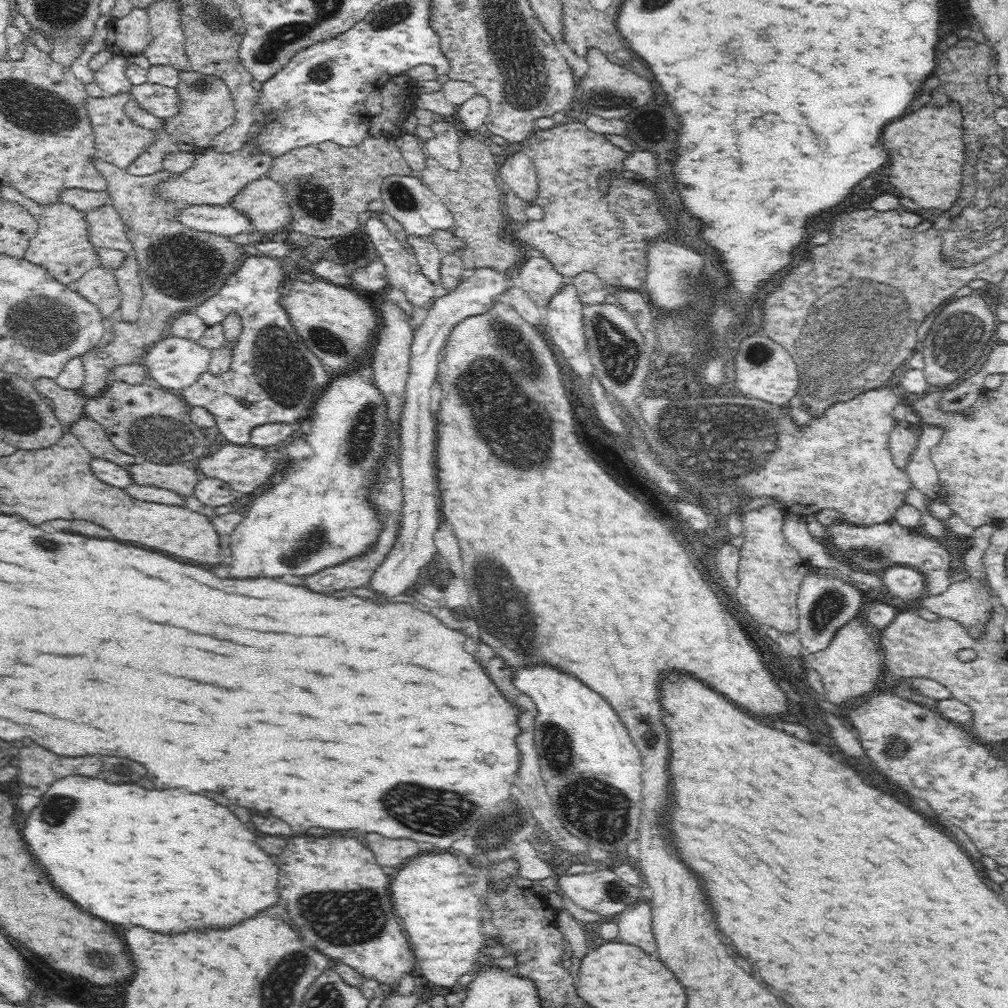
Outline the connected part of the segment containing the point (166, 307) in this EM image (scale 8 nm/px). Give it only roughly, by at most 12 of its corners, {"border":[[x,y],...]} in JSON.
{"border":[[96,158],[126,223],[143,301],[89,355],[80,391],[141,361],[184,310],[210,298],[243,258],[228,237],[177,220],[184,203]]}

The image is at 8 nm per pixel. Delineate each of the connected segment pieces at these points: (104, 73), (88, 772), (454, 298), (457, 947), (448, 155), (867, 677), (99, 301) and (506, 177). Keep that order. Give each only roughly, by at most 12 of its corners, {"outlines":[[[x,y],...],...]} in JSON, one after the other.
{"outlines":[[[116,54],[94,72],[105,96],[130,95],[128,60]],[[28,744],[16,756],[24,784],[48,784],[58,776],[96,776],[94,756],[58,756]],[[477,266],[413,330],[399,428],[401,529],[370,586],[400,594],[436,551],[430,392],[447,338],[507,290]],[[452,854],[390,882],[418,974],[446,988],[486,942]],[[442,119],[436,136],[421,142],[429,160],[452,171],[461,167],[462,134]],[[856,619],[804,651],[842,708],[880,688],[882,655]],[[97,263],[70,286],[114,317],[120,289],[111,269]],[[524,151],[499,162],[504,184],[524,202],[534,202],[537,172]]]}

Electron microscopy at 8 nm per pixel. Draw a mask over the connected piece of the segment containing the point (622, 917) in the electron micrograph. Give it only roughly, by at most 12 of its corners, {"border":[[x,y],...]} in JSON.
{"border":[[640,895],[613,920],[619,940],[656,950],[651,905]]}

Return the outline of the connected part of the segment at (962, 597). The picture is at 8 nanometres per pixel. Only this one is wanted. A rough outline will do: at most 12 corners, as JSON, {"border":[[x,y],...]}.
{"border":[[999,523],[973,530],[964,556],[968,578],[917,607],[958,620],[979,633],[996,599],[986,583],[982,551]]}

